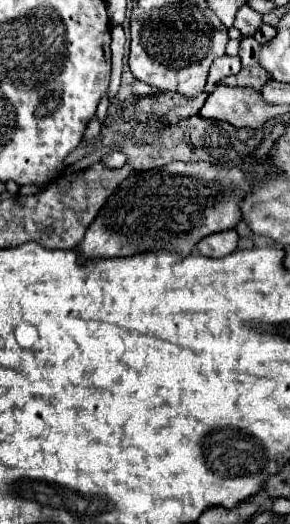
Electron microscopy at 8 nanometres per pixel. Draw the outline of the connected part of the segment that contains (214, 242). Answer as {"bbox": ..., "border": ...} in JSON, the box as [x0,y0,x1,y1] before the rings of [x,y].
{"bbox":[197,228,239,258],"border":[[[231,228],[231,230],[215,232],[213,236],[205,236],[203,240],[199,240],[197,250],[199,250],[199,254],[209,256],[209,258],[223,258],[237,250],[237,242],[239,242],[239,236]]]}

